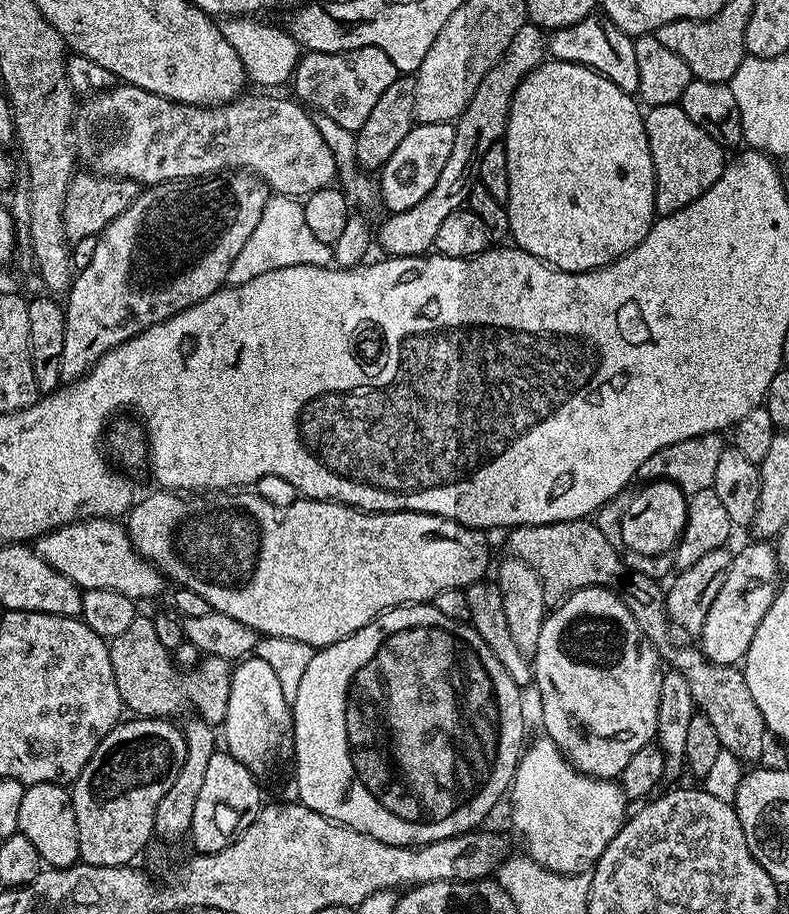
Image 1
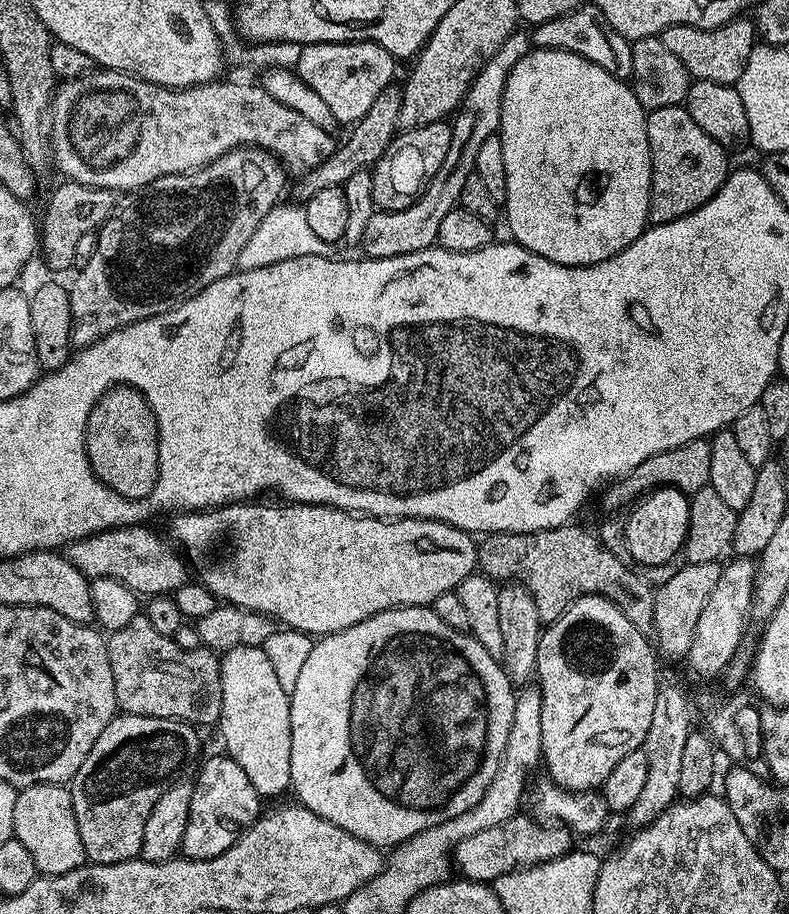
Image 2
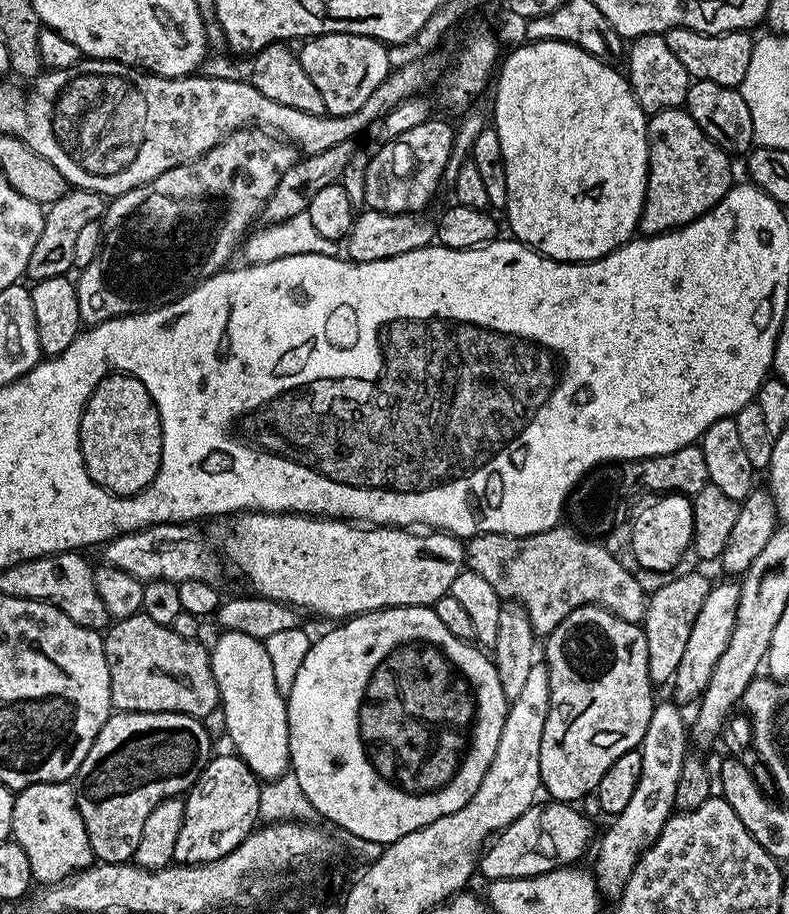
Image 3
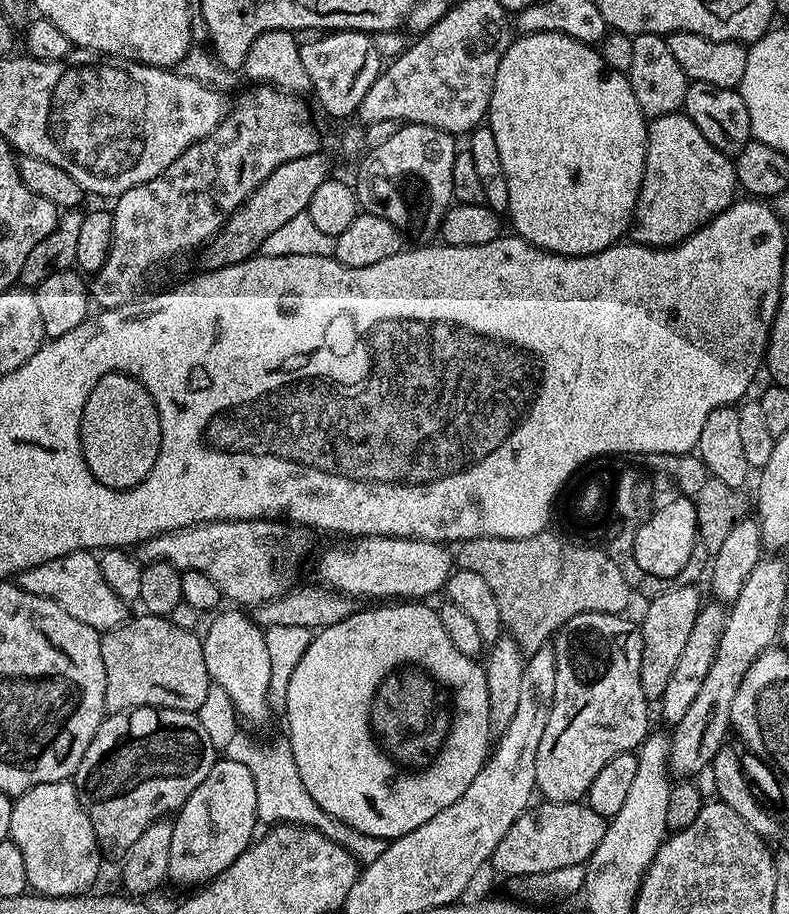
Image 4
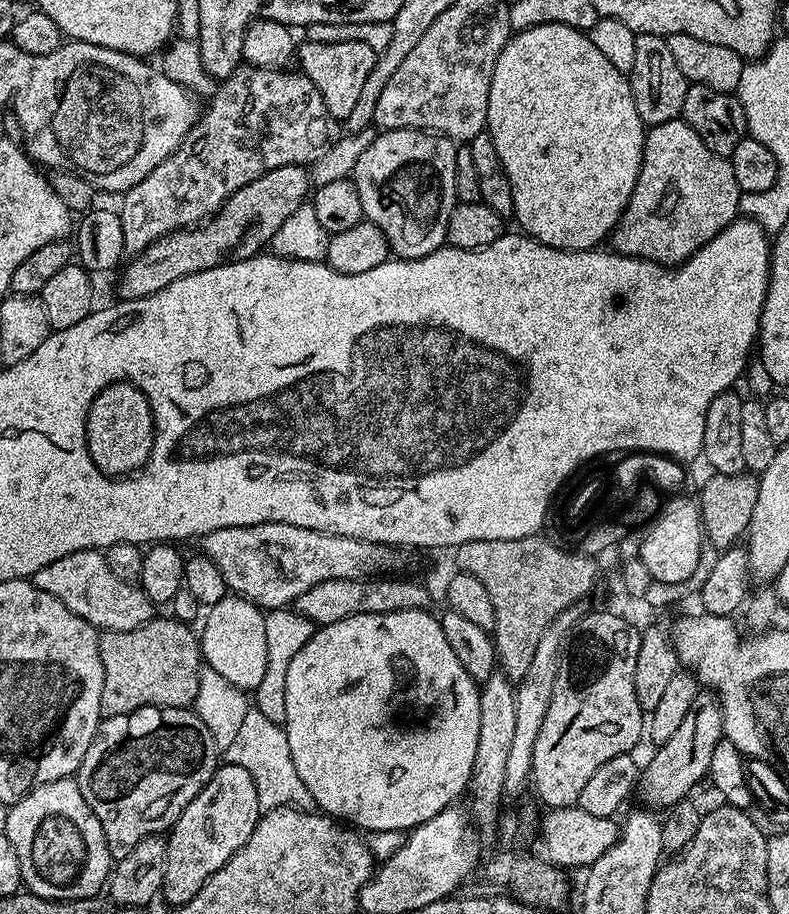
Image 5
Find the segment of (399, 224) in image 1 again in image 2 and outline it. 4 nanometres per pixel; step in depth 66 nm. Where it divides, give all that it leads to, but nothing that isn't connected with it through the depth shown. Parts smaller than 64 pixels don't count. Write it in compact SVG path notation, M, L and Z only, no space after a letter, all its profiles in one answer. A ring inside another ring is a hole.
M517 30L498 46L498 50L480 65L468 93L460 101L460 107L451 121L450 150L446 150L446 158L442 166L438 166L438 174L428 183L428 188L414 204L406 206L406 210L382 212L376 210L366 225L362 243L363 255L370 260L394 258L402 254L414 254L418 250L426 250L436 244L438 226L450 210L460 203L462 186L466 178L473 176L476 170L478 149L486 138L497 135L500 131L500 115L502 114L502 94L506 90L508 75L514 66L530 51L530 36L527 31ZM456 120L456 121L455 121Z

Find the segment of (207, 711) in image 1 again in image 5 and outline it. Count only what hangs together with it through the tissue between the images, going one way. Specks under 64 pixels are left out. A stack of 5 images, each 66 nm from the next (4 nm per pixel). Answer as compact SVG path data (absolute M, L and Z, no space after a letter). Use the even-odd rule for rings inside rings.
M153 618L134 630L125 632L99 633L100 657L102 658L102 702L100 715L127 716L139 708L187 708L191 709L199 690L199 678L202 671L200 655L200 637L187 623L173 618L159 620Z

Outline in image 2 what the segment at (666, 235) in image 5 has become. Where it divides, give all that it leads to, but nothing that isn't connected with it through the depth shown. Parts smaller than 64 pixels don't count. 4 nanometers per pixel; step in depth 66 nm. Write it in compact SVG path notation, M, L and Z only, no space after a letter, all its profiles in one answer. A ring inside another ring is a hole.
M681 105L653 108L647 113L647 118L646 134L652 151L652 193L648 219L652 224L665 224L698 210L698 206L710 202L710 198L718 194L730 171L729 153L718 142L714 142L714 138L710 138L710 134L706 134L706 130L702 130L702 126L698 126L698 122L690 118L688 109Z

